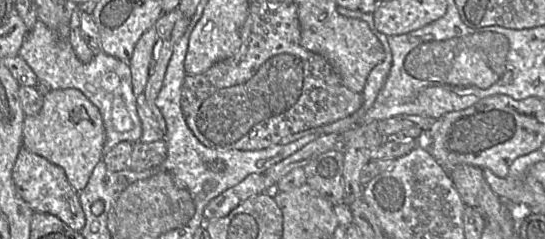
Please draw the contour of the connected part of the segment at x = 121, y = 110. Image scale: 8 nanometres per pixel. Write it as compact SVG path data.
M41 20L28 32L17 55L33 70L39 83L45 84L49 90L77 89L99 109L105 127L104 154L122 141L140 141L142 123L128 62L100 52L91 62L83 63L75 55L69 41L60 39Z

